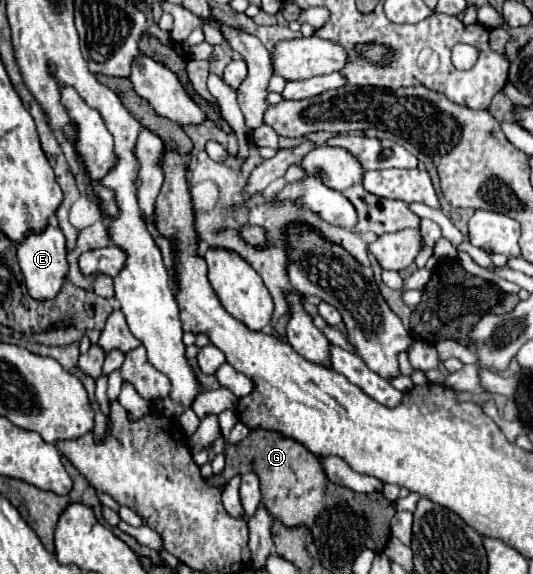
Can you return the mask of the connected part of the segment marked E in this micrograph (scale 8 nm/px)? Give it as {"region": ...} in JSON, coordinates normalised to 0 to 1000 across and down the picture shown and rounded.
{"region":[[[88,390],[77,404],[54,404],[39,422],[32,422],[32,453],[51,491],[51,505],[66,523],[103,519],[118,495],[118,484],[126,481],[122,446],[126,446],[122,411],[114,397],[103,390]]]}

